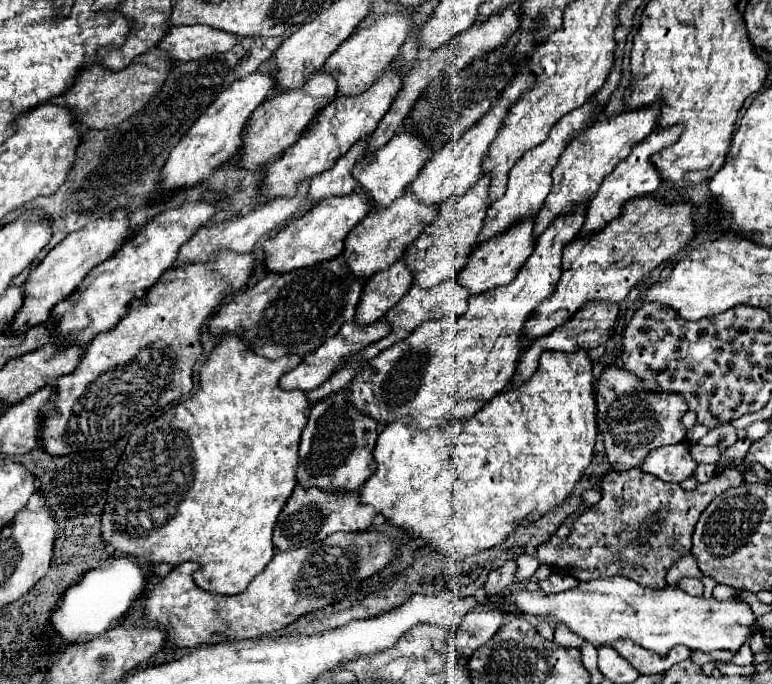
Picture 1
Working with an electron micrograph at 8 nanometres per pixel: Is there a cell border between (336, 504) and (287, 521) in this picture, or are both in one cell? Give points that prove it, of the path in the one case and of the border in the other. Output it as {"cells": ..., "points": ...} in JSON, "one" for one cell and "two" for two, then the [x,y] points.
{"cells":"one","points":[[311,512]]}

